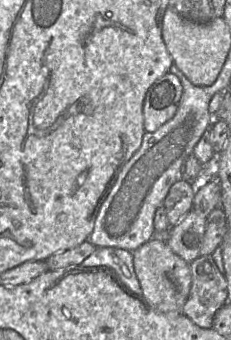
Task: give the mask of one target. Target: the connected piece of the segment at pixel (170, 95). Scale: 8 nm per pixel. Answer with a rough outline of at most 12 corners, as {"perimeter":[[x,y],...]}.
{"perimeter":[[171,71],[147,90],[146,132],[175,115],[182,84]]}

